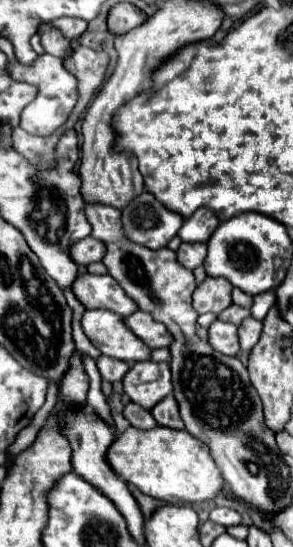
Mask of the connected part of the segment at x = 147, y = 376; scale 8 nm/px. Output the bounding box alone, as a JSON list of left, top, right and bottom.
[124,360,172,408]

